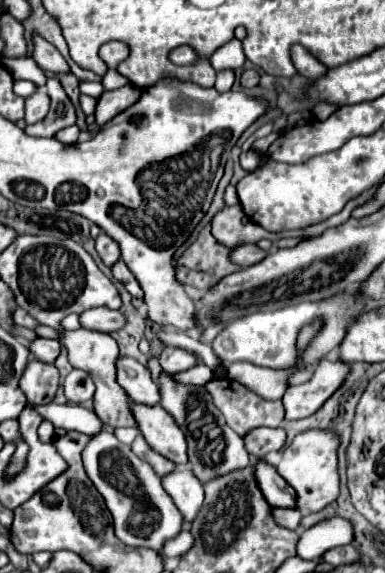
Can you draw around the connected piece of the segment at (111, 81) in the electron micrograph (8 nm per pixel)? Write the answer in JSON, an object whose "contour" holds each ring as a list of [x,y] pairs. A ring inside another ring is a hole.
{"contour":[[[110,68],[110,70],[106,72],[106,76],[102,78],[102,84],[104,84],[106,90],[114,90],[114,88],[120,88],[120,86],[128,84],[128,80],[126,80],[116,68]]]}

